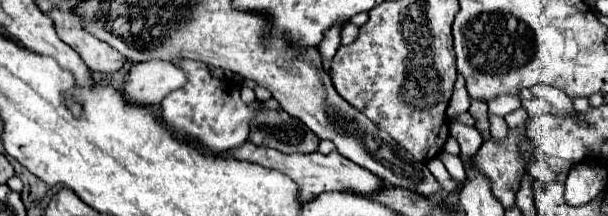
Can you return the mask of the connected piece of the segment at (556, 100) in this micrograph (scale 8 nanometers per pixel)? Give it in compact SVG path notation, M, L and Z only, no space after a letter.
M540 82L540 84L536 84L536 86L530 88L530 90L534 92L534 96L546 100L546 102L552 104L554 108L558 108L560 112L568 112L568 110L572 110L572 100L570 100L562 90L554 88L554 86L550 86L550 84Z

